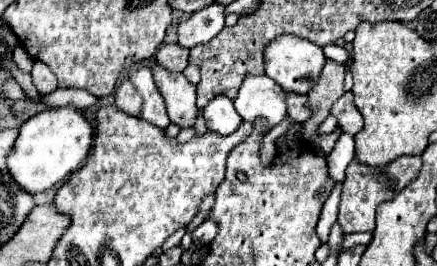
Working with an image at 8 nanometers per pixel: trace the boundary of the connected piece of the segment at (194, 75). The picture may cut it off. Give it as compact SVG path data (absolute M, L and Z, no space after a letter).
M189 64L183 74L171 74L169 70L159 70L159 66L153 66L153 76L161 96L165 98L171 122L177 124L179 128L191 128L195 126L199 112L195 106L193 85L197 85L200 81L200 68Z

